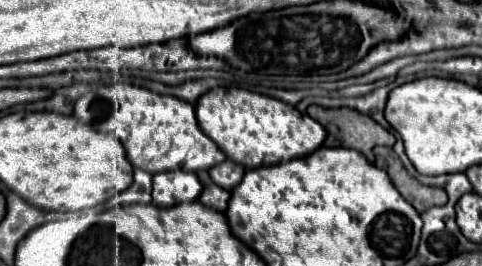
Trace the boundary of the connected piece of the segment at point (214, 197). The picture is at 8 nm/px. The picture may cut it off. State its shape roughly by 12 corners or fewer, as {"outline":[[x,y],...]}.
{"outline":[[212,184],[200,200],[212,210],[224,212],[230,192]]}

